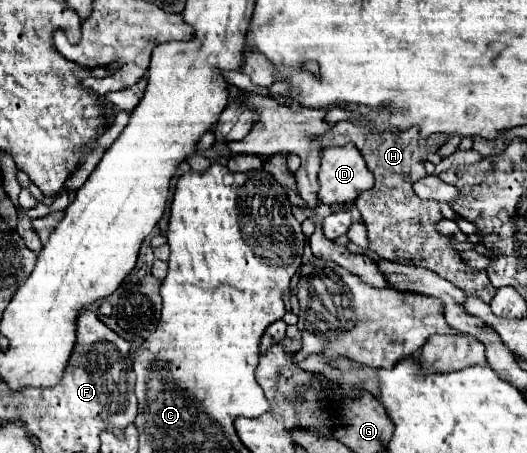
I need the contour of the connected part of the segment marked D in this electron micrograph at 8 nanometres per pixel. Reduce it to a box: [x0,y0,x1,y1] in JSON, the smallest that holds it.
[320,144,374,204]

